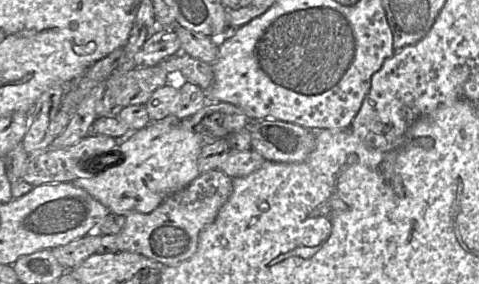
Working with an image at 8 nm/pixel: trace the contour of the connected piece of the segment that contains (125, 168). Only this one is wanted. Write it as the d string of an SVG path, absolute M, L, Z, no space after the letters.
M168 116L167 118L159 120L159 121L151 121L144 128L135 131L129 138L121 139L121 141L119 141L119 143L114 147L114 151L117 152L116 155L121 156L121 159L117 159L118 161L116 164L103 168L94 177L77 178L73 180L72 183L75 186L80 187L84 189L85 191L87 191L92 197L94 197L96 200L102 203L105 207L107 207L110 213L123 214L125 216L129 214L130 212L150 213L154 209L156 209L166 198L168 198L175 192L187 186L192 180L194 180L197 176L201 174L198 167L198 159L205 142L206 142L205 139L201 135L194 132L188 126L188 120L178 119L174 116Z

